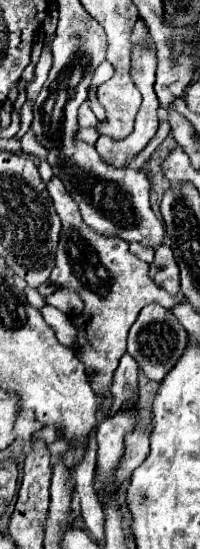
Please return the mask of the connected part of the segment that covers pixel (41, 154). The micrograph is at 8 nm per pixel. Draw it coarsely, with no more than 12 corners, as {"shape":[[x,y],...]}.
{"shape":[[28,130],[20,142],[24,154],[46,158],[48,150]]}

